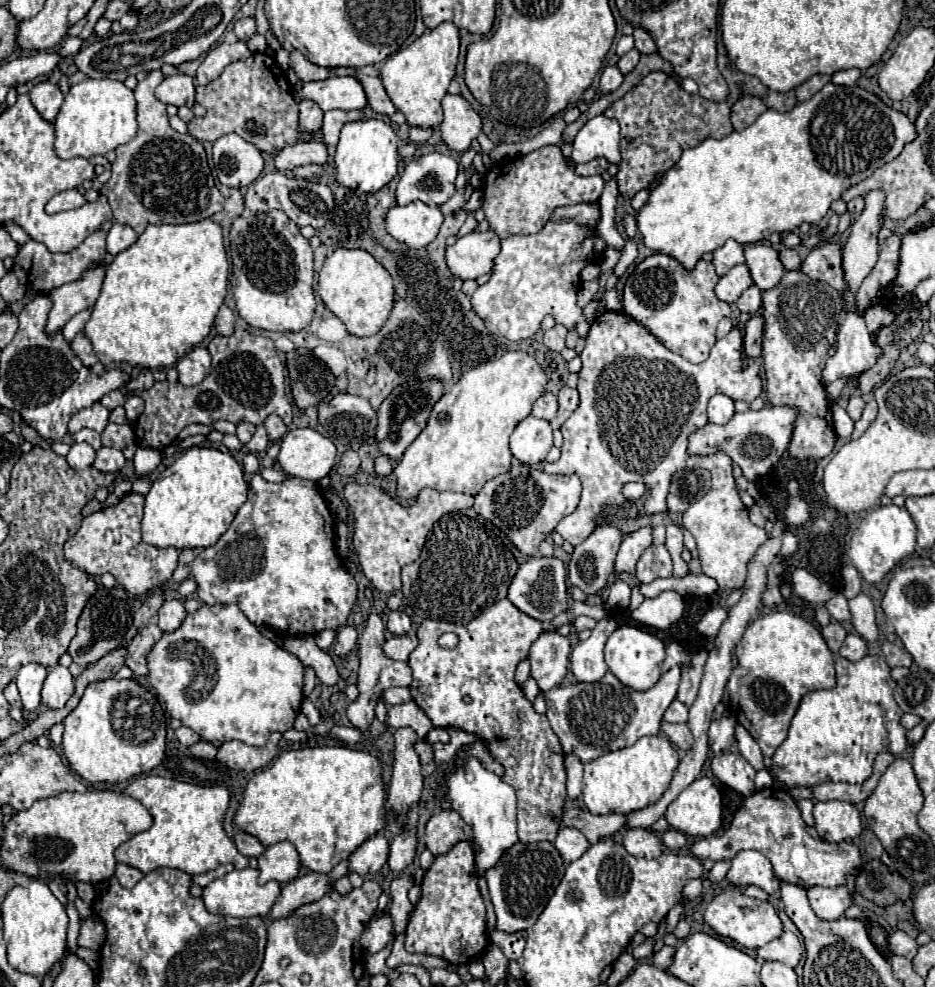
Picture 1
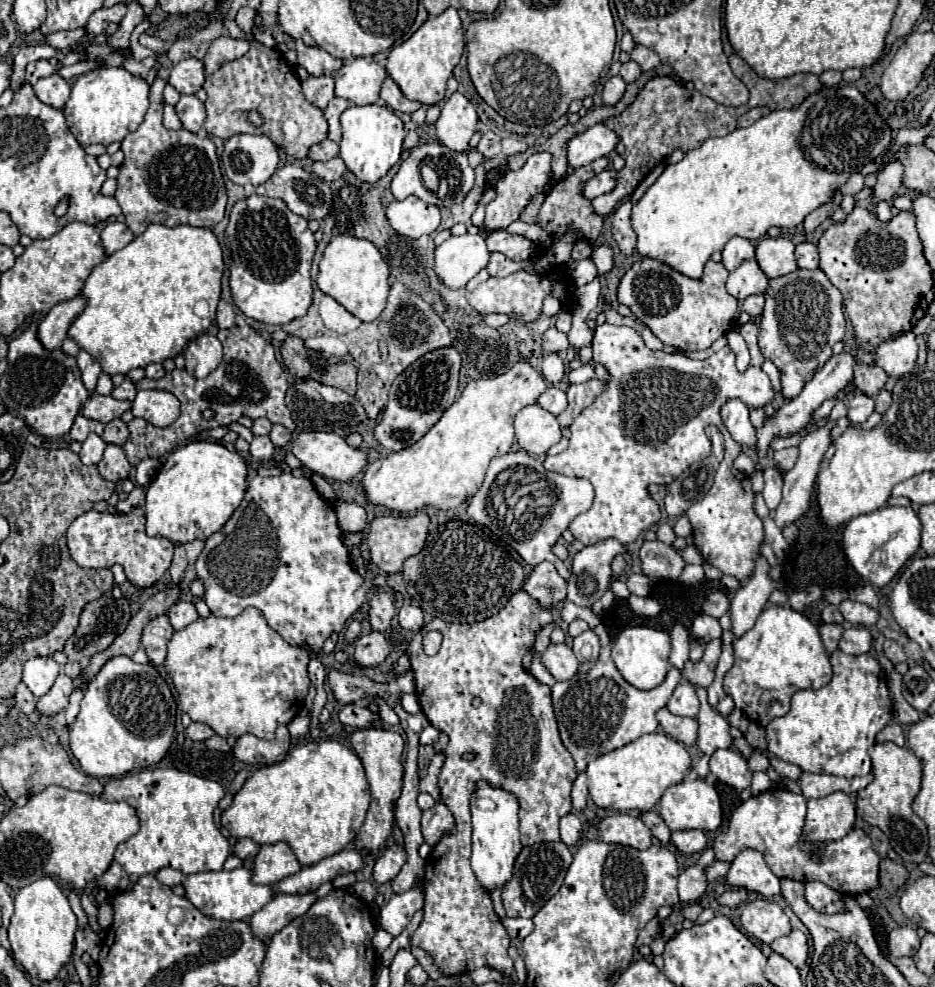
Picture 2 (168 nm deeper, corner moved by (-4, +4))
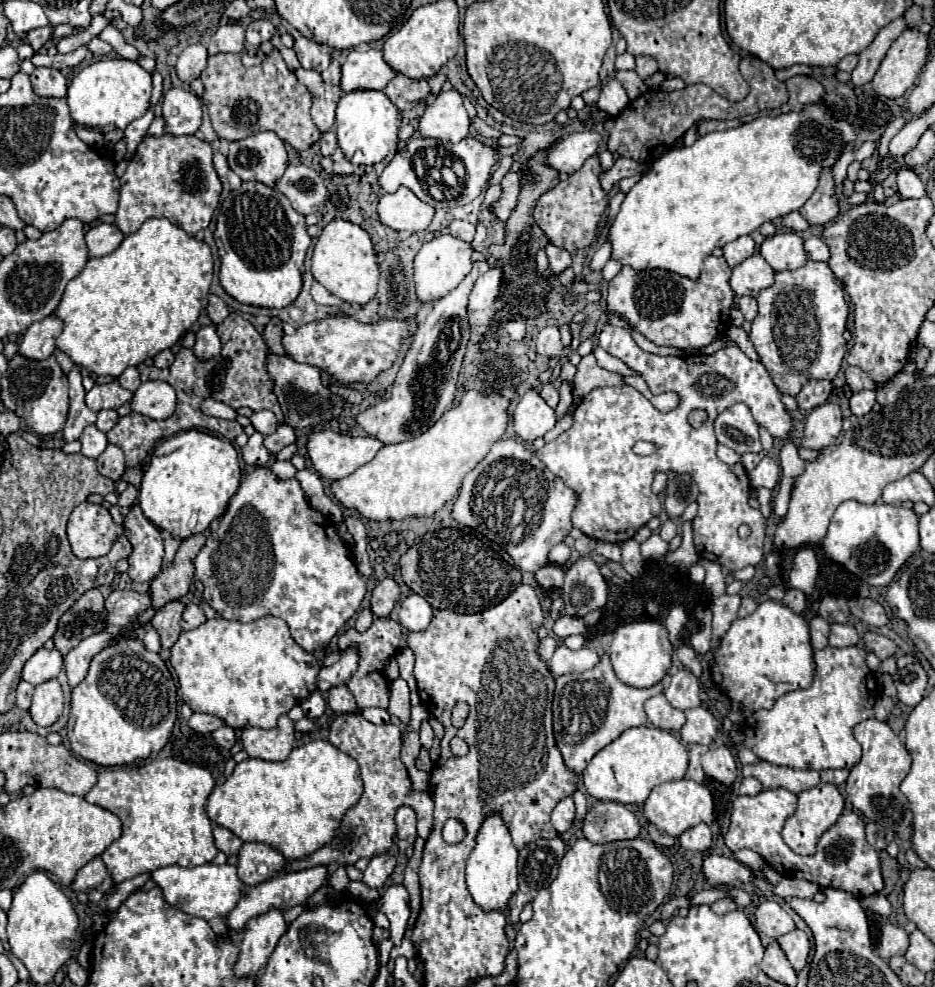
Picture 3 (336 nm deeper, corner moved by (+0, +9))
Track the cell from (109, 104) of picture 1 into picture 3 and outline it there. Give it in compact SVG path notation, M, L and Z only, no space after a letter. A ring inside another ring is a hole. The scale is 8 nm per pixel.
M114 58L98 60L80 70L68 86L68 106L72 122L84 128L94 128L100 132L110 132L114 128L124 130L130 122L144 116L150 106L152 96L152 78L150 72L142 70L136 62Z

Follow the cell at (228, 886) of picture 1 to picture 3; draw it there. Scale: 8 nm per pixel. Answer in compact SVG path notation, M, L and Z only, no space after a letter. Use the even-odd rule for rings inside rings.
M202 864L202 866L192 866L192 868L166 866L166 868L154 870L152 880L164 892L164 898L168 904L176 906L178 910L182 910L186 914L204 918L204 920L228 916L246 892L246 884L238 878L236 866L232 866L232 864L222 864L222 866Z

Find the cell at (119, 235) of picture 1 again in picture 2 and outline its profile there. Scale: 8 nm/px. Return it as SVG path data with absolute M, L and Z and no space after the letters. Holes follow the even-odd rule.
M114 221L114 223L108 223L102 233L100 233L100 239L102 239L102 249L106 255L112 255L120 249L124 249L132 239L134 239L134 233L120 221Z

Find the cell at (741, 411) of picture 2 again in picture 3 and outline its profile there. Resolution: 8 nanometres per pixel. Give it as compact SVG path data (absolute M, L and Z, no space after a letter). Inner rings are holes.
M742 402L726 408L714 422L714 432L720 444L744 452L760 452L762 444L758 438L758 424L754 422L750 408Z

